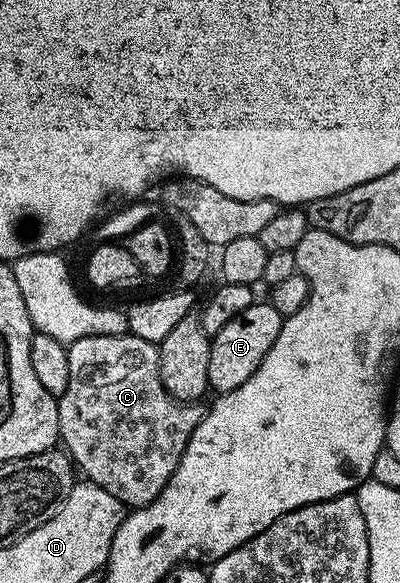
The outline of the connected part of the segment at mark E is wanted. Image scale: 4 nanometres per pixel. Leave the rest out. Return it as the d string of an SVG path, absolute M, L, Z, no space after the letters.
M257 301L237 313L229 325L221 328L221 333L211 336L211 352L209 353L209 381L208 388L212 392L224 395L249 381L253 373L257 373L257 365L265 361L265 353L273 349L273 341L283 328L284 316L273 309L270 301Z

